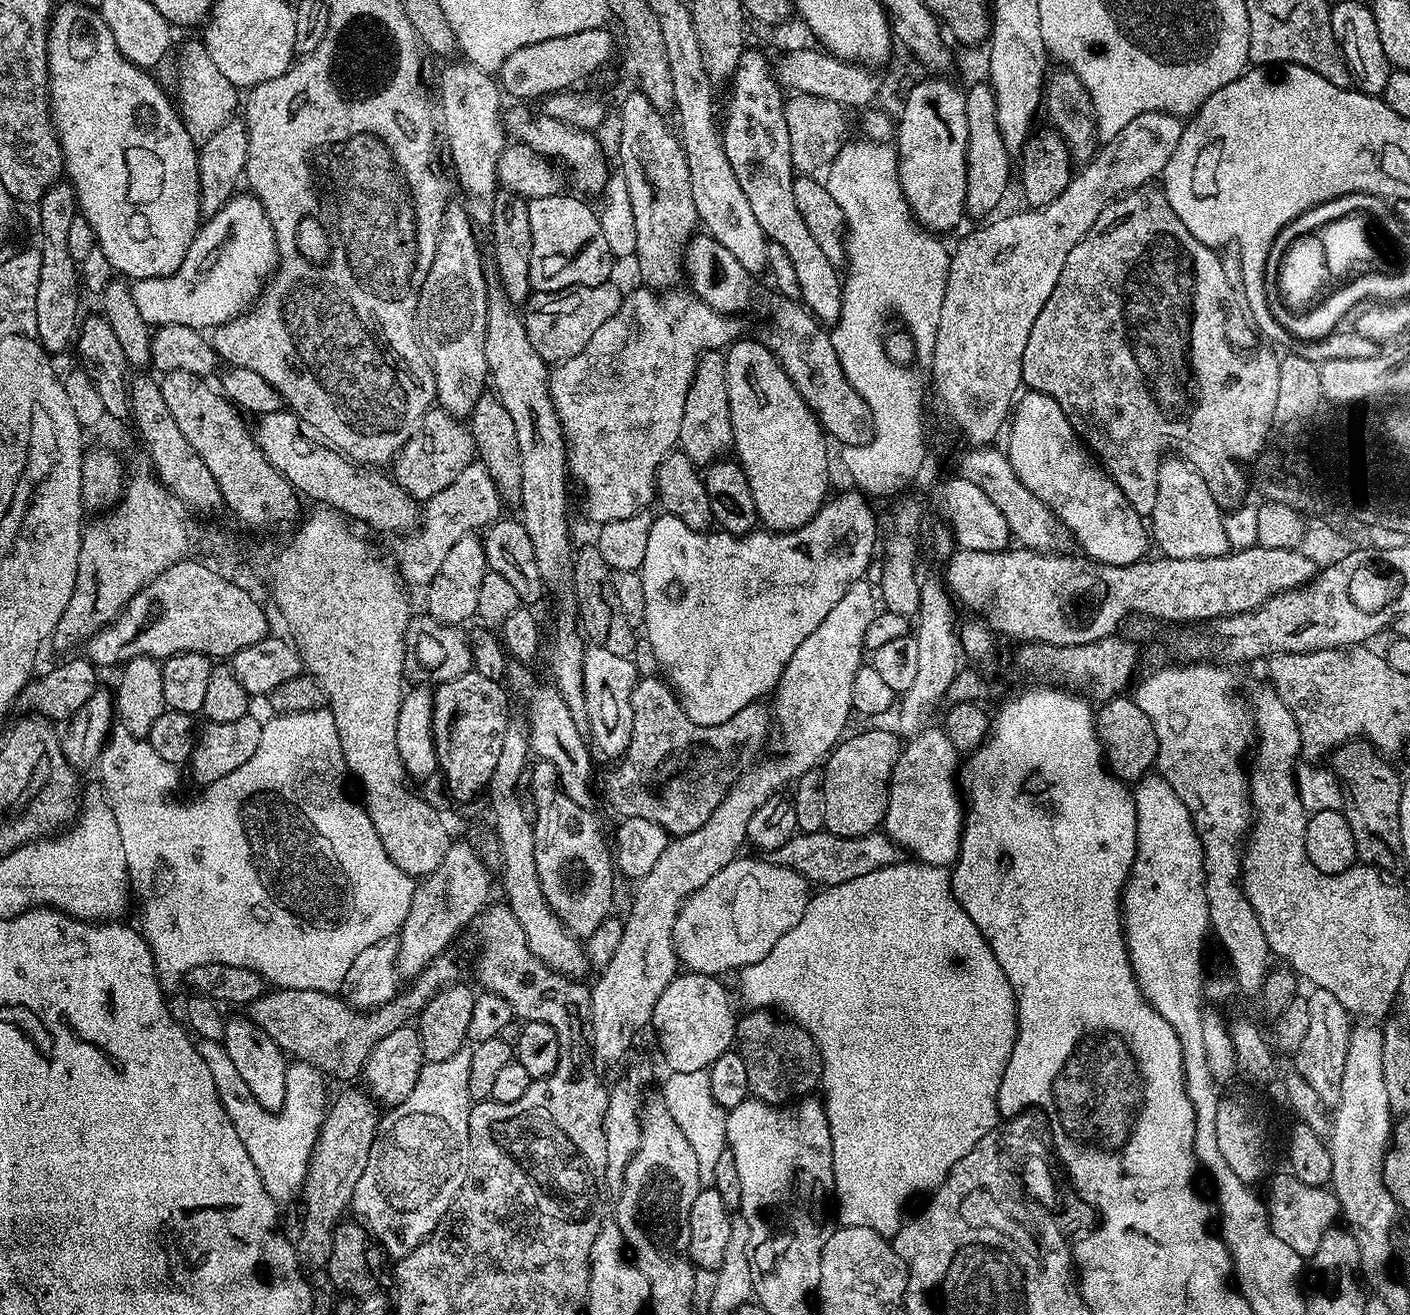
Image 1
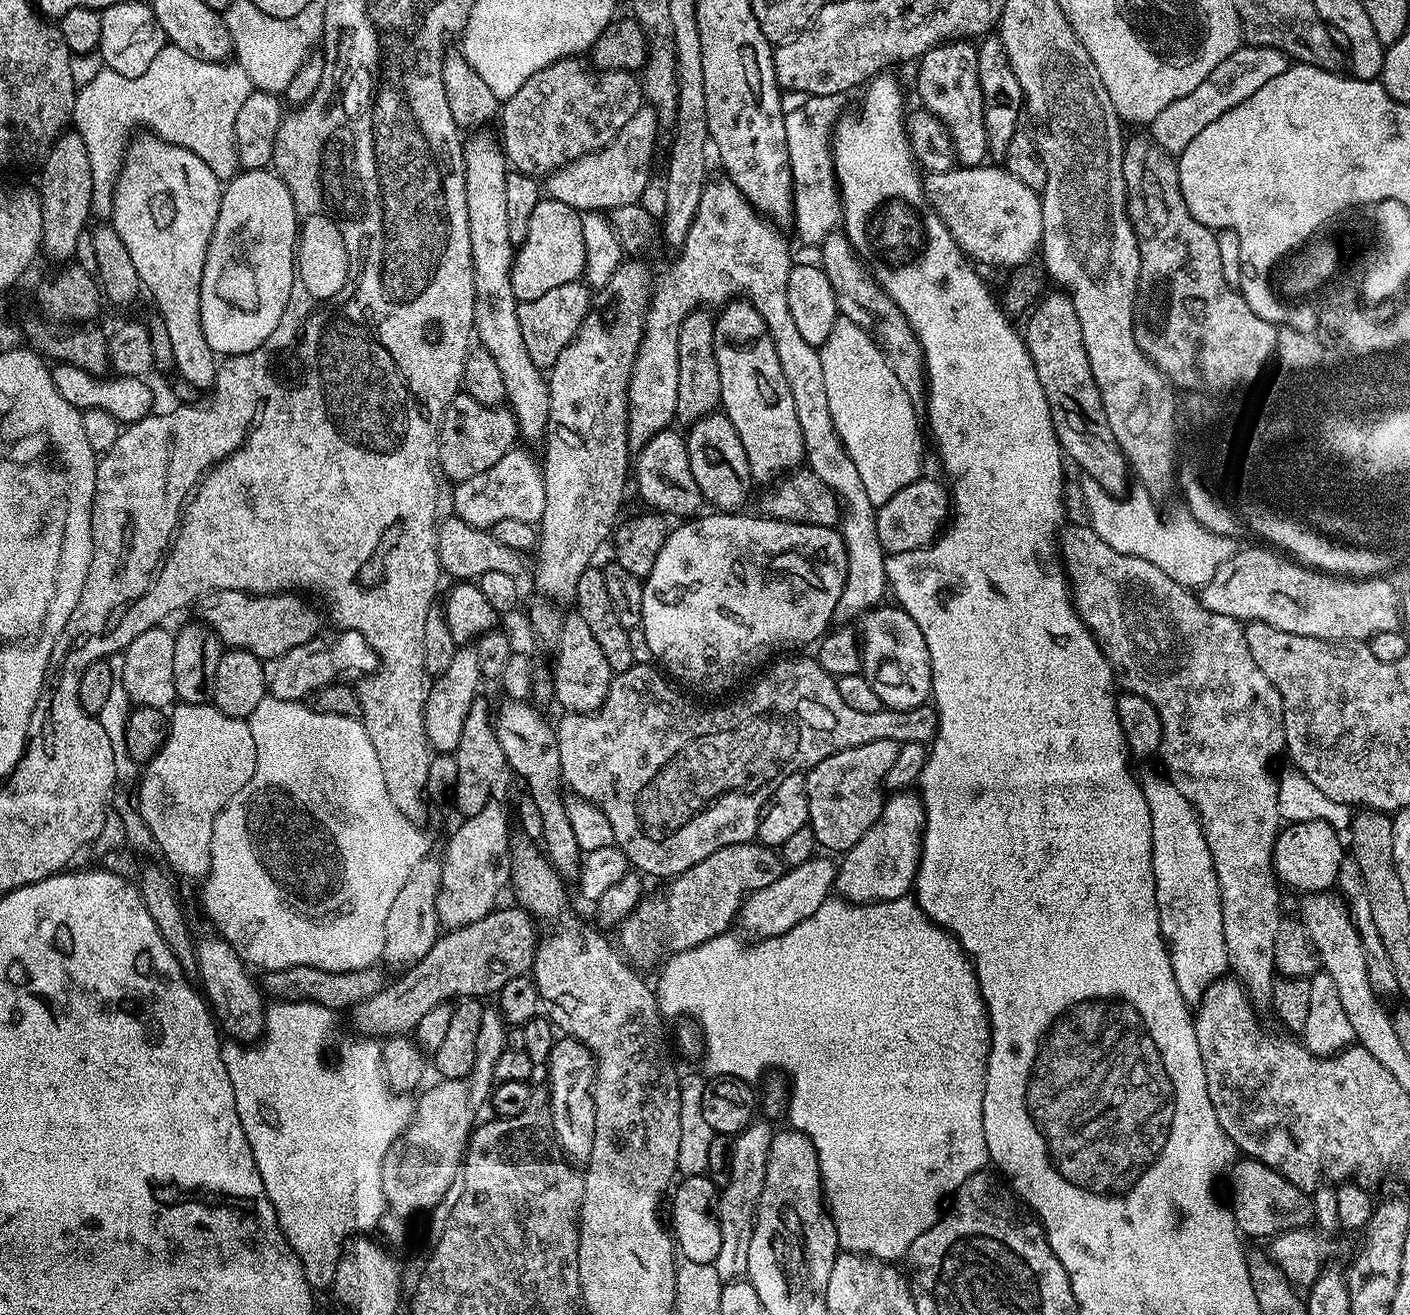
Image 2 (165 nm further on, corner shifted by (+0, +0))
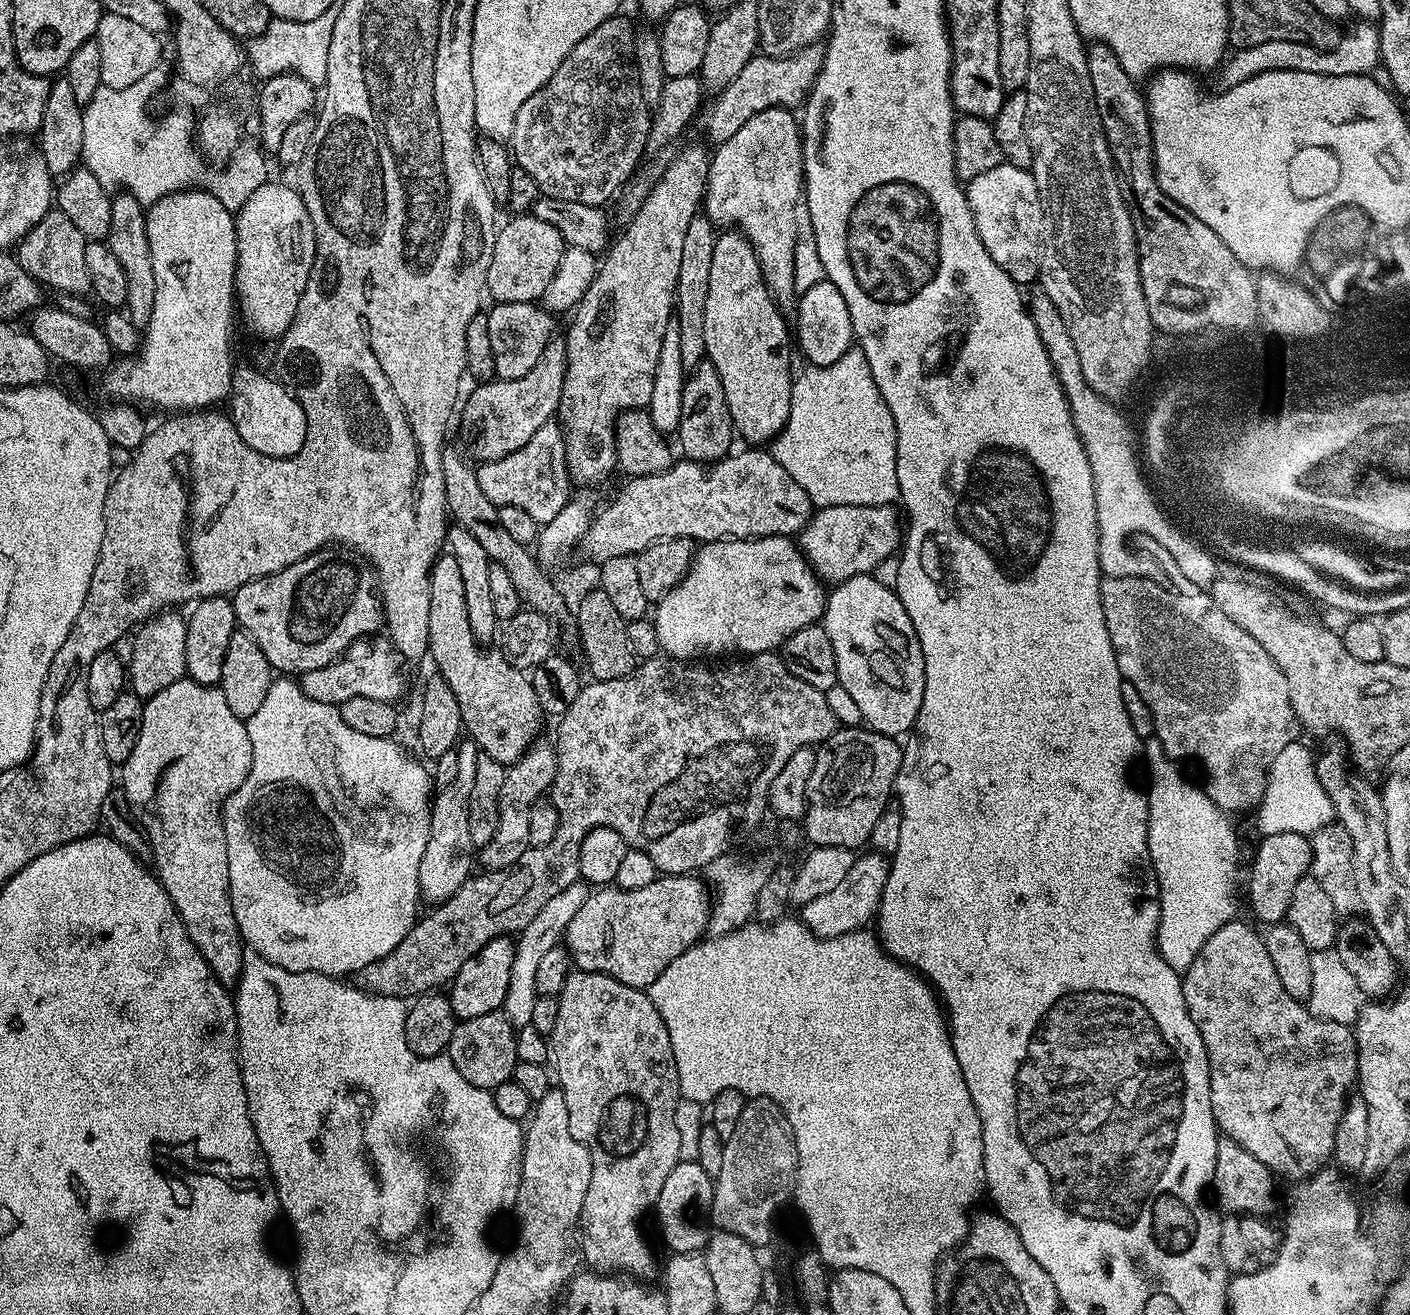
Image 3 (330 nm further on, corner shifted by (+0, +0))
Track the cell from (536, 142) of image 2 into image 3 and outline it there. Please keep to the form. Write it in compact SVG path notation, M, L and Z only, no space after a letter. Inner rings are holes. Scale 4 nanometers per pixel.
M624 14L611 16L575 44L574 49L566 54L562 66L554 70L546 86L522 102L514 118L511 158L515 166L526 170L534 178L543 195L599 208L619 193L645 159L653 117L650 115L650 100L648 104L644 88L636 77L636 68L632 65L635 50L631 20Z

